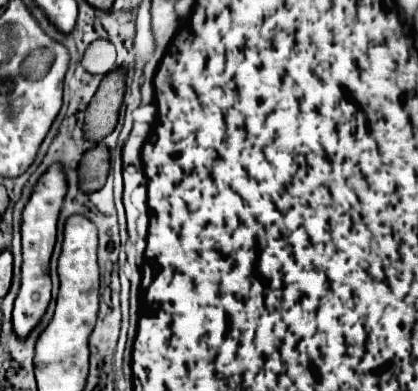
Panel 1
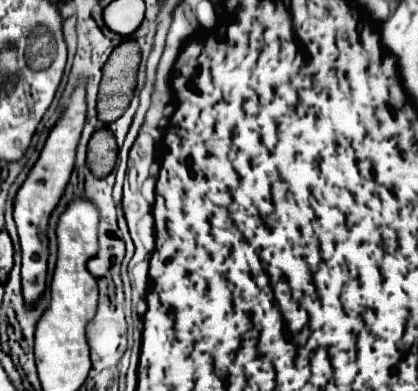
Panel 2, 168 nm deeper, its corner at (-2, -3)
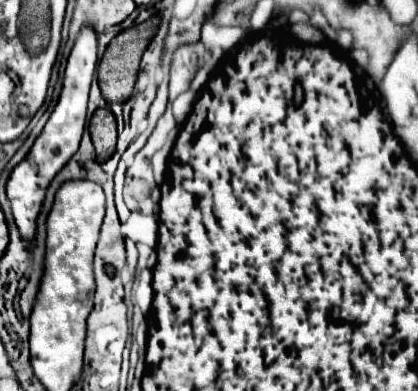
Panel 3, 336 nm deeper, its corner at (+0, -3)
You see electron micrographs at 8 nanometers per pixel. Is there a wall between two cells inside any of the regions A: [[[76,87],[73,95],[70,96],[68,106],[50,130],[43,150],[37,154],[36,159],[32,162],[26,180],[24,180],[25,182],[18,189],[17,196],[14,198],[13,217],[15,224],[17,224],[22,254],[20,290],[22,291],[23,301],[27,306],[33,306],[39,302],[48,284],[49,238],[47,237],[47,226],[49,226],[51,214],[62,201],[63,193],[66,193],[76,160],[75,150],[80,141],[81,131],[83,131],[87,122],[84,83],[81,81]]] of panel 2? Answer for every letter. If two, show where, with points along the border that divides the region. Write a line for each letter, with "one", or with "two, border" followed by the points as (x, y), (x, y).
A: one

